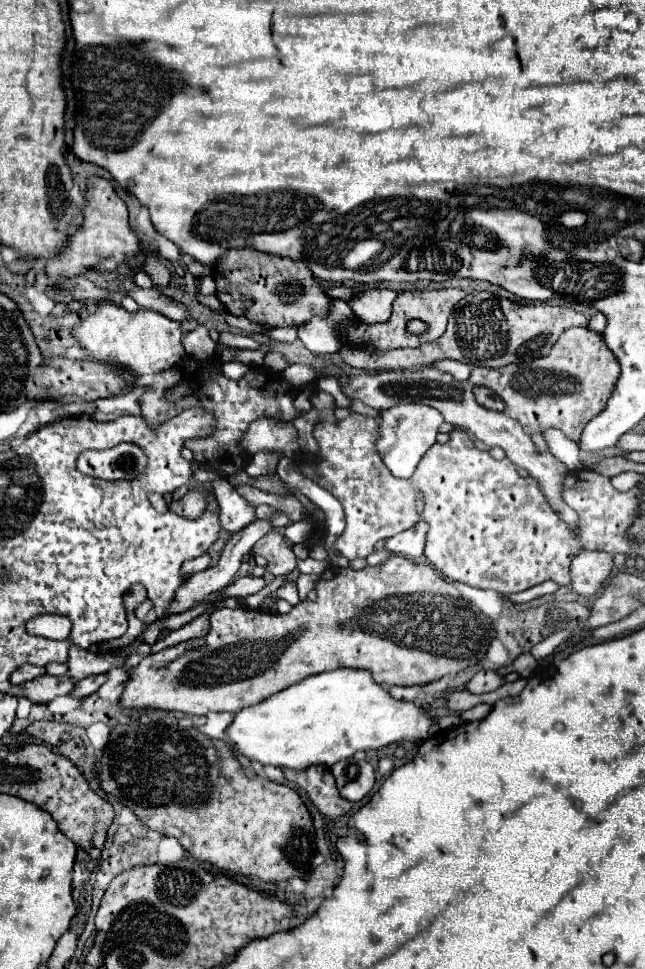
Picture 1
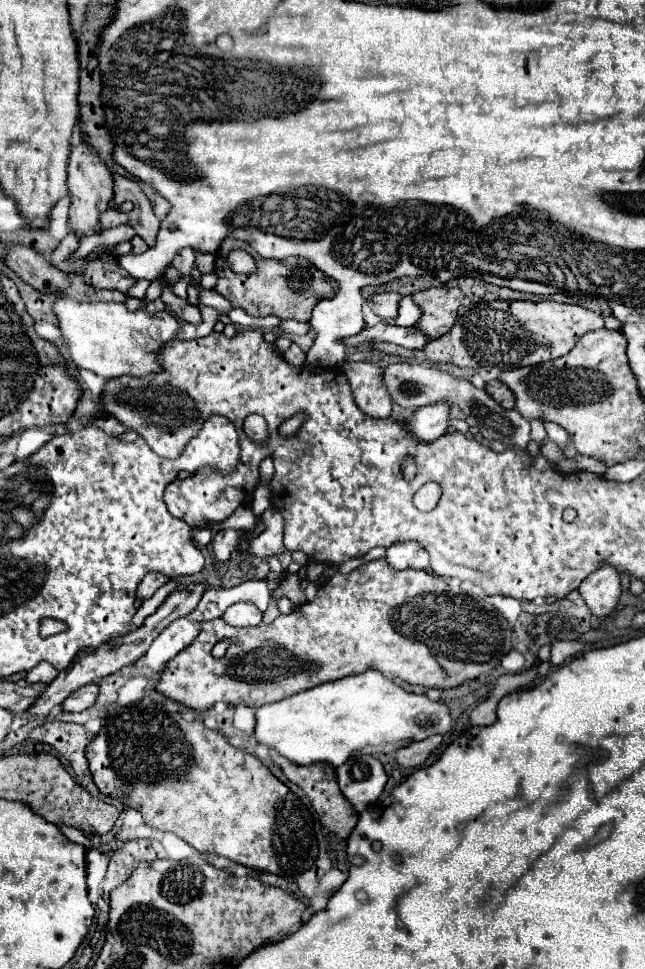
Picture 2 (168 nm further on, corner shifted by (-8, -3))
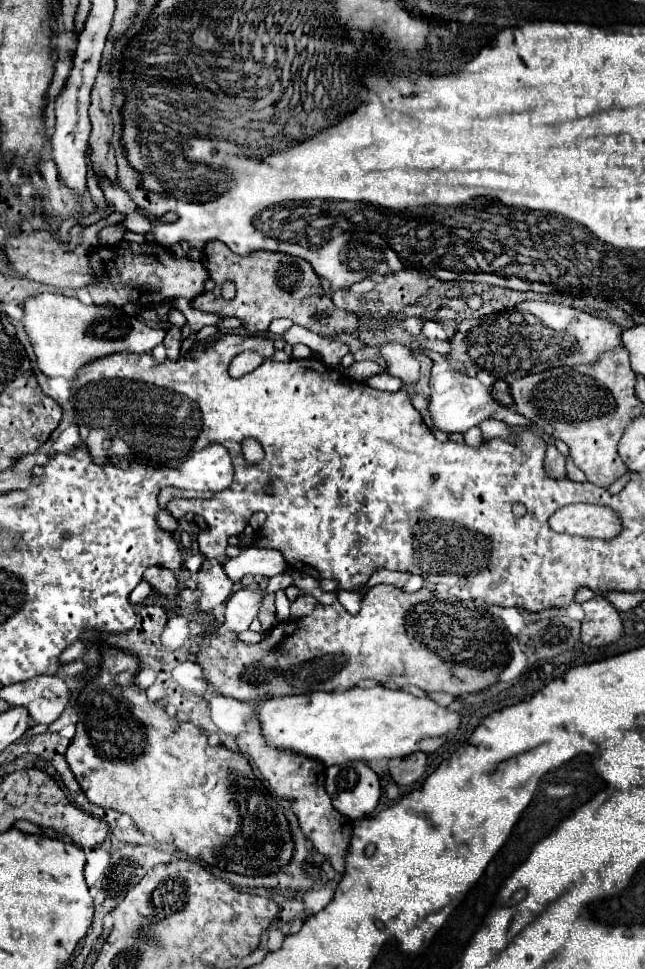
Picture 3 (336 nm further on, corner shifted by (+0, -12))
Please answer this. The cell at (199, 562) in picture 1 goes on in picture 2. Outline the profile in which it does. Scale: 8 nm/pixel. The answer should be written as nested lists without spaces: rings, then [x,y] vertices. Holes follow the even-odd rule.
[[[170,581],[170,583],[166,583],[164,587],[160,587],[150,599],[146,599],[146,601],[142,603],[142,607],[136,611],[136,615],[132,617],[132,625],[134,625],[134,627],[140,627],[140,625],[144,623],[144,619],[146,619],[148,615],[152,615],[152,613],[160,607],[160,603],[176,589],[176,585],[178,585],[176,581]]]

